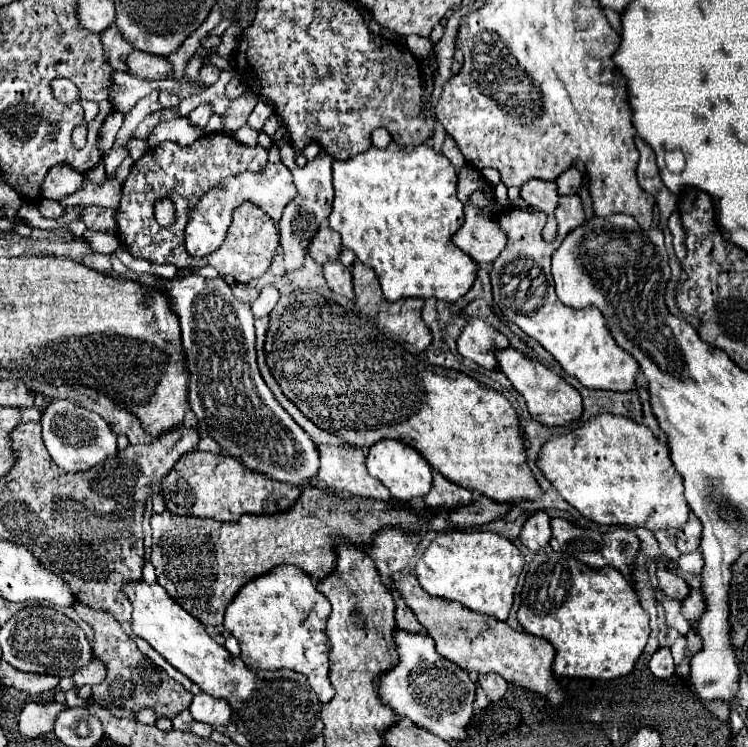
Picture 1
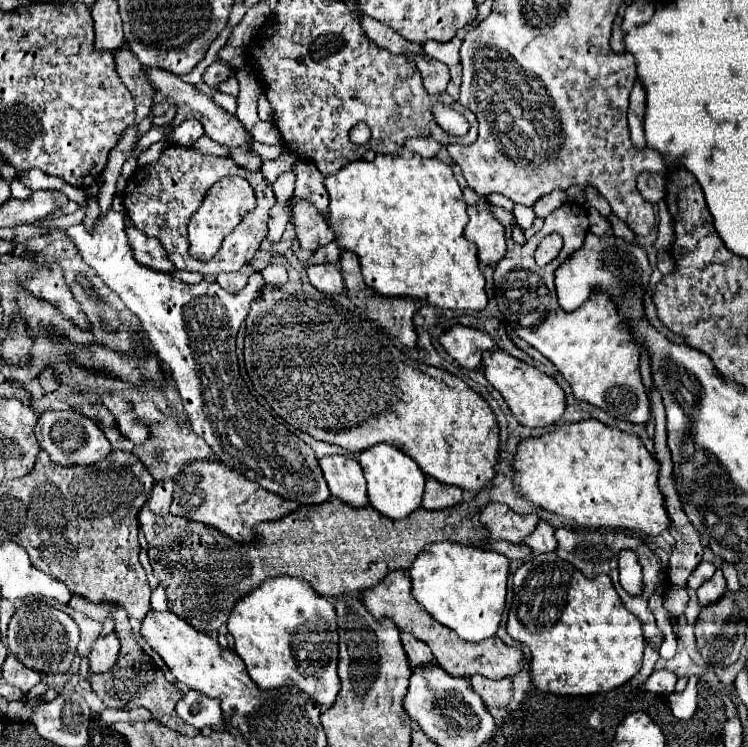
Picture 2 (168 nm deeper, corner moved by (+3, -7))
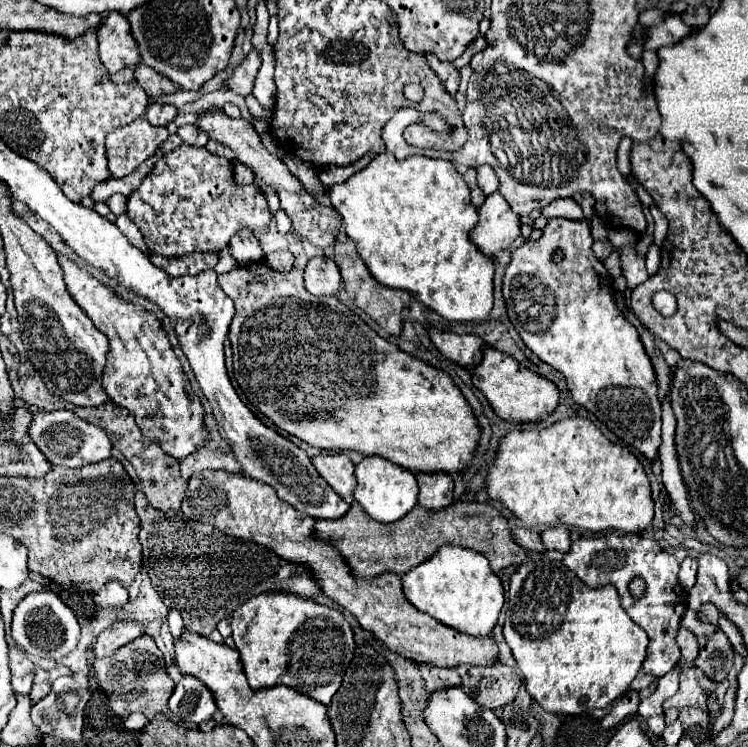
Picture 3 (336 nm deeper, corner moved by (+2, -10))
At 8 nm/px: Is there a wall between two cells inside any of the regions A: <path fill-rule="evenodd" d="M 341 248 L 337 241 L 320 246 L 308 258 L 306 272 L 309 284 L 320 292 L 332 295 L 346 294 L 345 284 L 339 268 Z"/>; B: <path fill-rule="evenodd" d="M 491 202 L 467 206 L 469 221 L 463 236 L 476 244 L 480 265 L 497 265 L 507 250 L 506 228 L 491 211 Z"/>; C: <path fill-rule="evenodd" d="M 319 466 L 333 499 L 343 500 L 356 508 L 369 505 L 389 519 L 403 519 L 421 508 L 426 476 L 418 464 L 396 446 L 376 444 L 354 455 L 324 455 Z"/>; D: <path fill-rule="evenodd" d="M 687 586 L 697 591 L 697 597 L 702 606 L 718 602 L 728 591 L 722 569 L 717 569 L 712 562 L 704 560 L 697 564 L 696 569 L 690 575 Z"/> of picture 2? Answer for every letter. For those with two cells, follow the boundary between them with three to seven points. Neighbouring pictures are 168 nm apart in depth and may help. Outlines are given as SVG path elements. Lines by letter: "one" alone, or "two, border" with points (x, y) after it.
A: two, border (338, 263), (315, 263), (307, 267)
B: one
C: two, border (357, 458), (356, 460), (366, 482), (366, 496), (369, 504)
D: two, border (717, 569), (711, 578), (697, 591)

